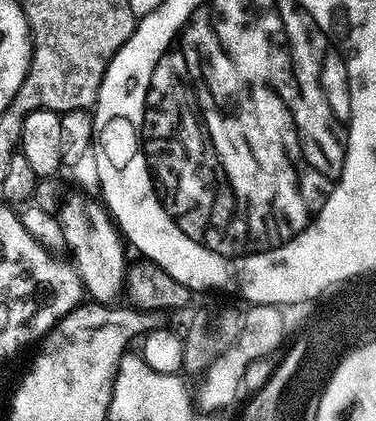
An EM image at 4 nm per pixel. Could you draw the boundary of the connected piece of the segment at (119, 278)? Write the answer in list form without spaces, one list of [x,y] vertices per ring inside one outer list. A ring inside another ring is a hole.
[[[71,191],[66,196],[63,195],[57,207],[57,218],[59,227],[62,230],[62,242],[66,244],[73,253],[73,263],[76,271],[83,279],[84,290],[96,301],[104,305],[112,304],[114,299],[121,291],[124,290],[125,280],[127,277],[127,260],[125,261],[124,240],[119,233],[118,227],[115,226],[110,212],[100,201],[96,201],[81,191]]]

